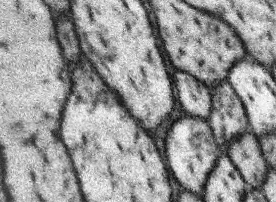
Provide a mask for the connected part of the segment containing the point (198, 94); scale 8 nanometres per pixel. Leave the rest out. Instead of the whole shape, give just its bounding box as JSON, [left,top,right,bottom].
[173,69,212,119]

